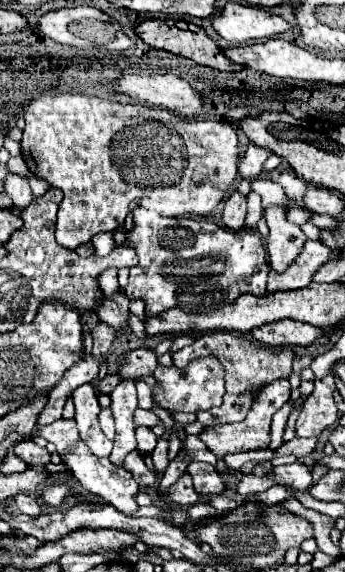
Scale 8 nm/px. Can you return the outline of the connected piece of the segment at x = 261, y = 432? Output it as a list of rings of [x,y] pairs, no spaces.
[[[277,380],[277,382],[271,382],[269,386],[263,388],[261,392],[261,398],[257,398],[257,402],[253,402],[247,418],[243,422],[235,422],[235,424],[225,424],[225,426],[219,426],[217,428],[207,428],[199,438],[207,444],[207,448],[217,456],[217,472],[221,476],[229,474],[225,462],[223,462],[223,456],[225,454],[233,454],[233,452],[247,452],[247,450],[259,450],[259,448],[267,448],[269,446],[269,430],[271,430],[271,418],[273,414],[289,400],[289,392],[291,392],[291,384],[289,380]]]

